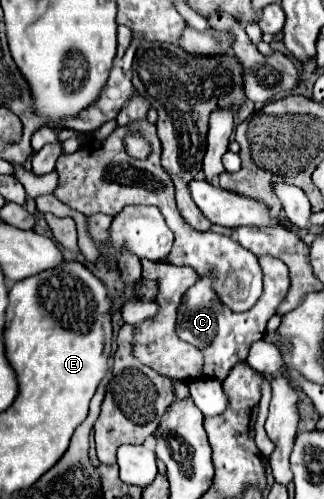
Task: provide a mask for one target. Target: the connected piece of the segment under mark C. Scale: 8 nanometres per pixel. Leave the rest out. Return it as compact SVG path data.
M258 256L258 262L264 274L264 290L258 302L254 304L254 308L246 312L232 312L228 306L224 306L212 286L210 276L198 278L198 282L192 288L188 288L188 292L182 296L178 308L178 320L176 320L178 322L176 334L204 352L206 378L224 380L238 362L246 362L250 346L254 344L254 340L262 338L262 334L266 332L266 322L274 316L276 306L280 304L280 300L286 296L290 288L288 268L284 262L272 256Z

